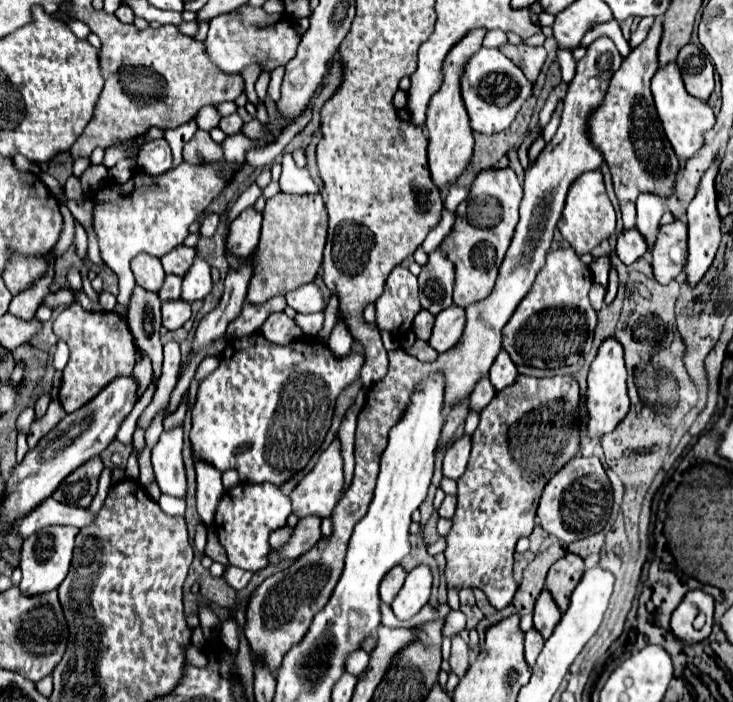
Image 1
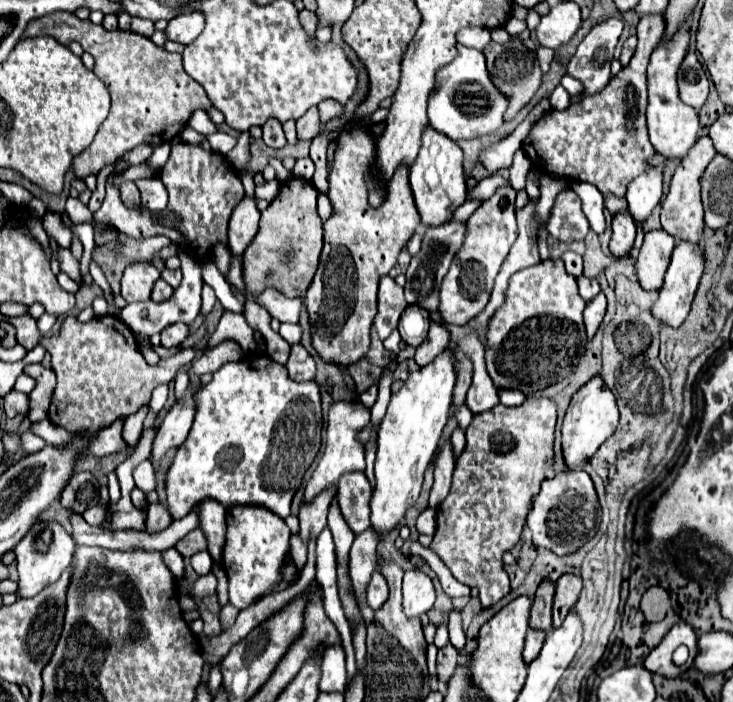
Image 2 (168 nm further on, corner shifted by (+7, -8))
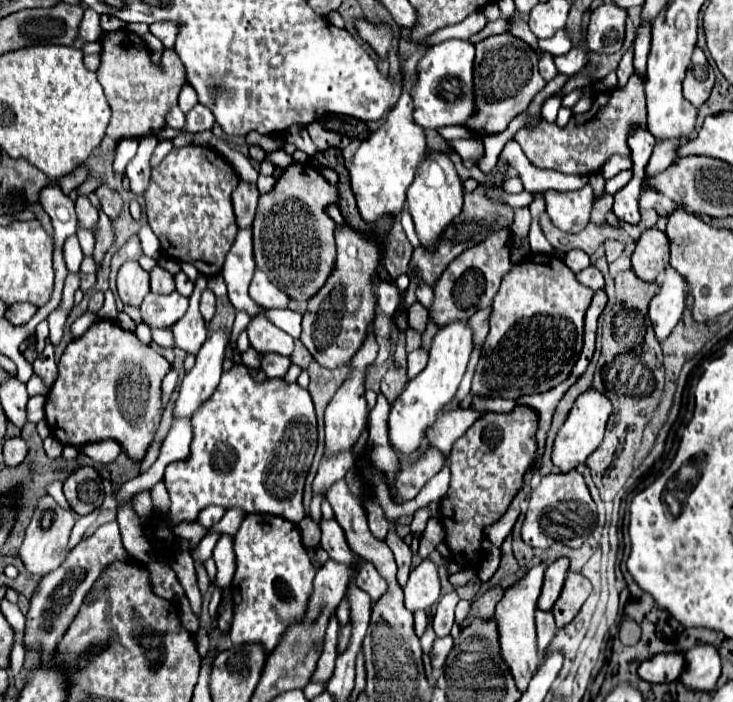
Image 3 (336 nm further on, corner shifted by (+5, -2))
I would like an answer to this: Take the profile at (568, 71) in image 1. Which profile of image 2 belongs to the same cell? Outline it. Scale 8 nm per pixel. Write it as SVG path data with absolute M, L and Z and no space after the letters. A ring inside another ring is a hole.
M556 86L554 92L550 94L550 104L554 110L562 110L562 108L568 108L570 104L570 94L562 88L562 86Z

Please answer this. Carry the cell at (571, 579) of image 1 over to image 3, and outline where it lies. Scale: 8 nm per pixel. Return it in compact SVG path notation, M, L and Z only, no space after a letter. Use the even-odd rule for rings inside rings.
M568 572L562 594L556 600L556 606L552 608L558 628L564 628L580 612L582 604L590 596L590 592L592 592L592 584L588 582L588 578L584 578L582 574L576 574L576 572Z

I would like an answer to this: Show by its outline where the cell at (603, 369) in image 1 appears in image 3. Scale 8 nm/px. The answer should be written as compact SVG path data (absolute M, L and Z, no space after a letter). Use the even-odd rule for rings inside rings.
M590 388L588 392L578 396L578 400L574 402L564 426L556 434L554 450L552 450L552 464L558 466L560 472L564 472L564 474L574 470L578 464L584 464L586 458L600 446L610 414L612 414L612 404L604 394Z

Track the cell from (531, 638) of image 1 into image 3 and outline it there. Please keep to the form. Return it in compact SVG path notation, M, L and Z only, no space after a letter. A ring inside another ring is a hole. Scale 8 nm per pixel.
M536 610L536 630L538 630L538 652L542 654L558 630L554 624L552 612Z

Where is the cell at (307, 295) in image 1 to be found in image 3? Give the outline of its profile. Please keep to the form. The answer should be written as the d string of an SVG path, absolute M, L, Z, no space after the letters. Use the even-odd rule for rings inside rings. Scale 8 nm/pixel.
M256 268L254 272L254 278L252 278L252 284L250 284L250 296L252 300L256 300L260 306L264 308L286 308L288 304L288 296L278 290L268 278L266 274L262 274L262 270Z

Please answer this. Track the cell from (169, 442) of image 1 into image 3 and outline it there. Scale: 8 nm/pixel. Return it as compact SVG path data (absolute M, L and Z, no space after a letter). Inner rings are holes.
M216 330L206 340L206 344L196 354L194 368L186 374L180 396L174 406L174 416L186 416L190 418L204 400L210 398L210 394L216 390L220 376L222 376L222 362L226 358L228 348L228 332Z

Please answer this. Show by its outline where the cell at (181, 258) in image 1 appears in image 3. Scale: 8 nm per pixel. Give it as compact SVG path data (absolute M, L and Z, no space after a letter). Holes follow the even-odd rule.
M180 272L180 274L176 274L176 290L182 294L182 296L192 296L192 290L194 290L194 284L186 278L186 274L184 272Z

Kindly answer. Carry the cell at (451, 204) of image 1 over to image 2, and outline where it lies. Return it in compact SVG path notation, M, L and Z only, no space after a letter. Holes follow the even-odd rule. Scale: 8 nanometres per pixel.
M484 180L484 184L476 184L476 188L468 190L468 200L486 200L502 184L508 184L508 182L506 180Z

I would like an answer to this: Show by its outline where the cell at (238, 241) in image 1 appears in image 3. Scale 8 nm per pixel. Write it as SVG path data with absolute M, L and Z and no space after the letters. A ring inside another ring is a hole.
M244 180L232 192L232 204L234 204L238 228L250 228L252 226L258 196L260 196L260 192L258 192L256 184L250 184L250 182L244 182Z

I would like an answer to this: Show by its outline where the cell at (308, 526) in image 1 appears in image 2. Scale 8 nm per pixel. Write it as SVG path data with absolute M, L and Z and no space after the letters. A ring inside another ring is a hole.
M330 486L320 496L316 496L314 502L300 508L302 526L300 526L298 536L302 538L304 544L308 544L310 540L316 540L318 534L324 530L326 516L328 516L328 506L330 506L334 494L336 494L336 486Z

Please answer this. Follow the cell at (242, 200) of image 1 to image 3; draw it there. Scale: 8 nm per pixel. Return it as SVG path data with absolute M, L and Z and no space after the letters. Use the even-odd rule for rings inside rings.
M278 150L271 152L270 154L266 154L265 159L281 169L286 169L294 162L292 156L288 155L284 150Z

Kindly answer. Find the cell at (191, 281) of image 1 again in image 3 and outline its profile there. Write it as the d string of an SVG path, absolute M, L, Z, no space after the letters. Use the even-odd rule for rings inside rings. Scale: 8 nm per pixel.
M174 292L170 296L146 296L140 312L150 328L170 328L186 314L186 308L188 300Z

